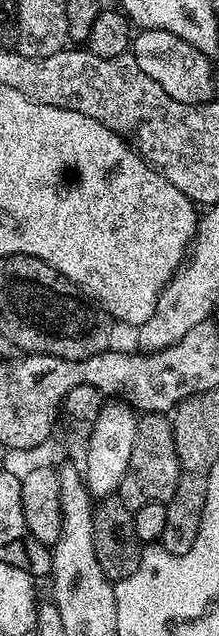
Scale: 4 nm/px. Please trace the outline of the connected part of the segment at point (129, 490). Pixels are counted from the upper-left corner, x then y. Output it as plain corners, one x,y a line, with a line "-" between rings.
145,414
140,417
137,437
126,473
123,474
119,499
131,509
147,506
148,503
168,502
182,479
179,449
173,440
173,426
165,414

